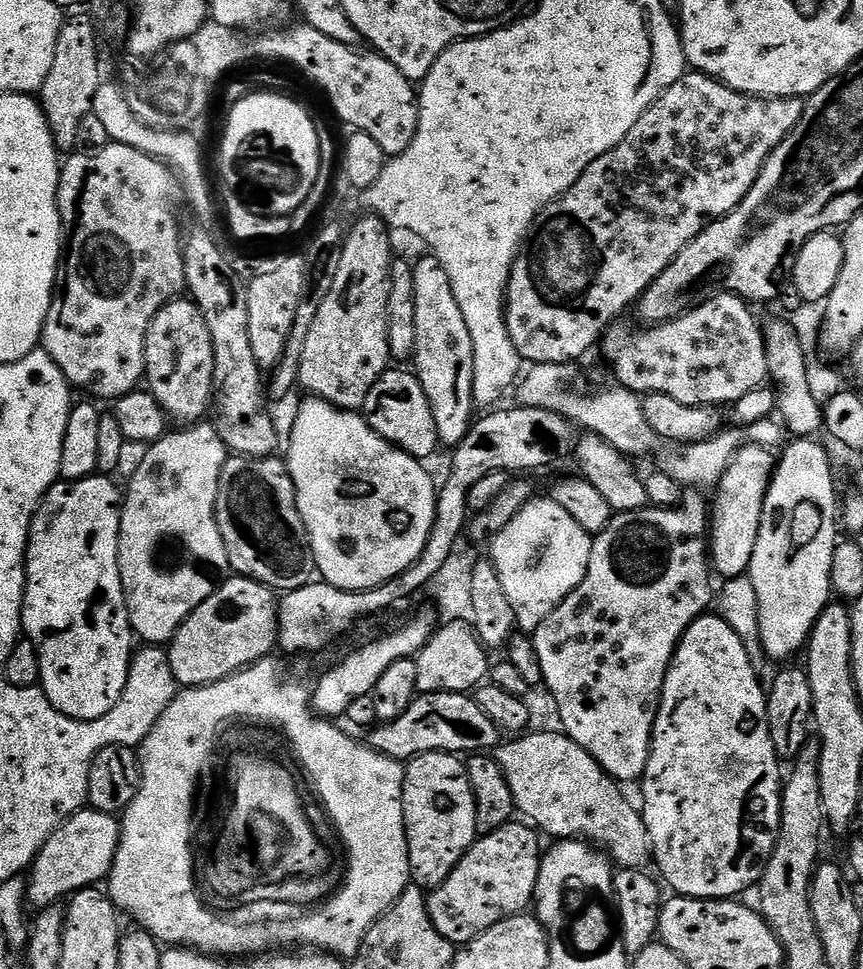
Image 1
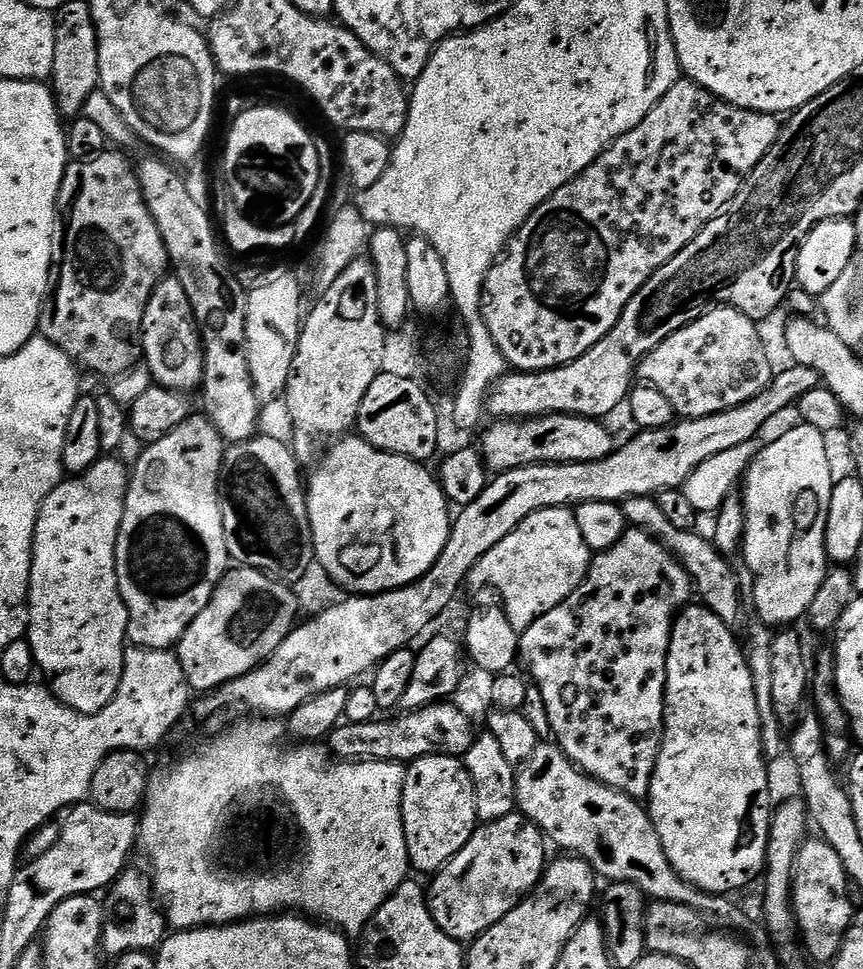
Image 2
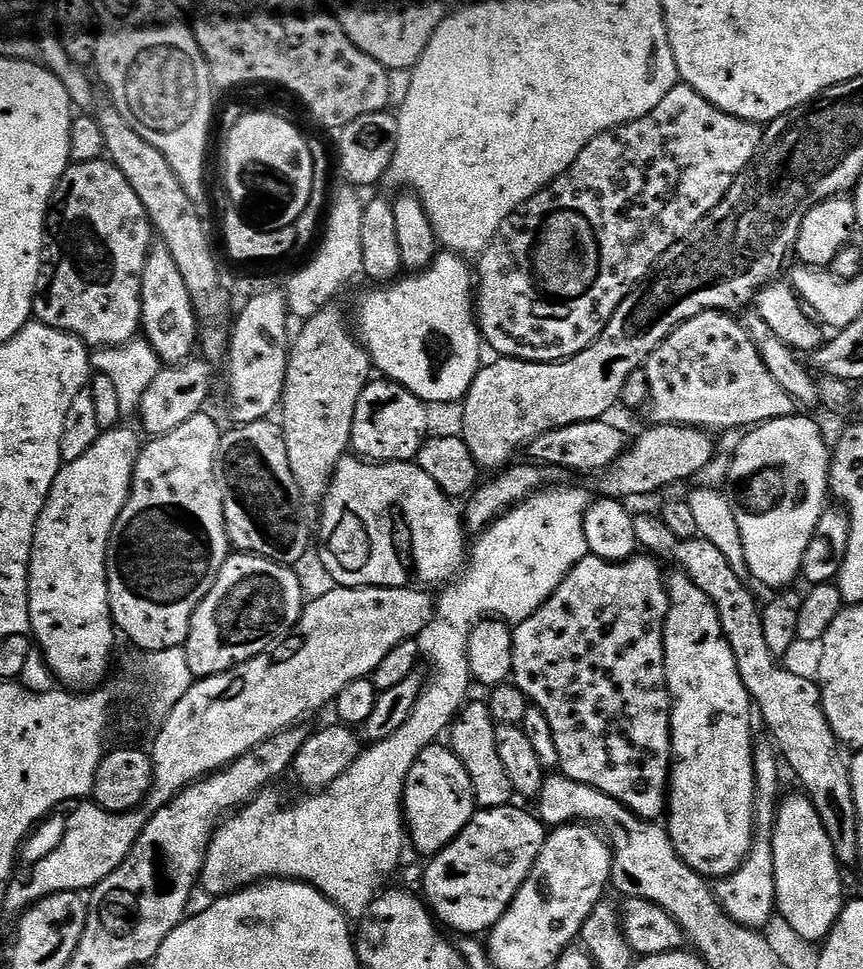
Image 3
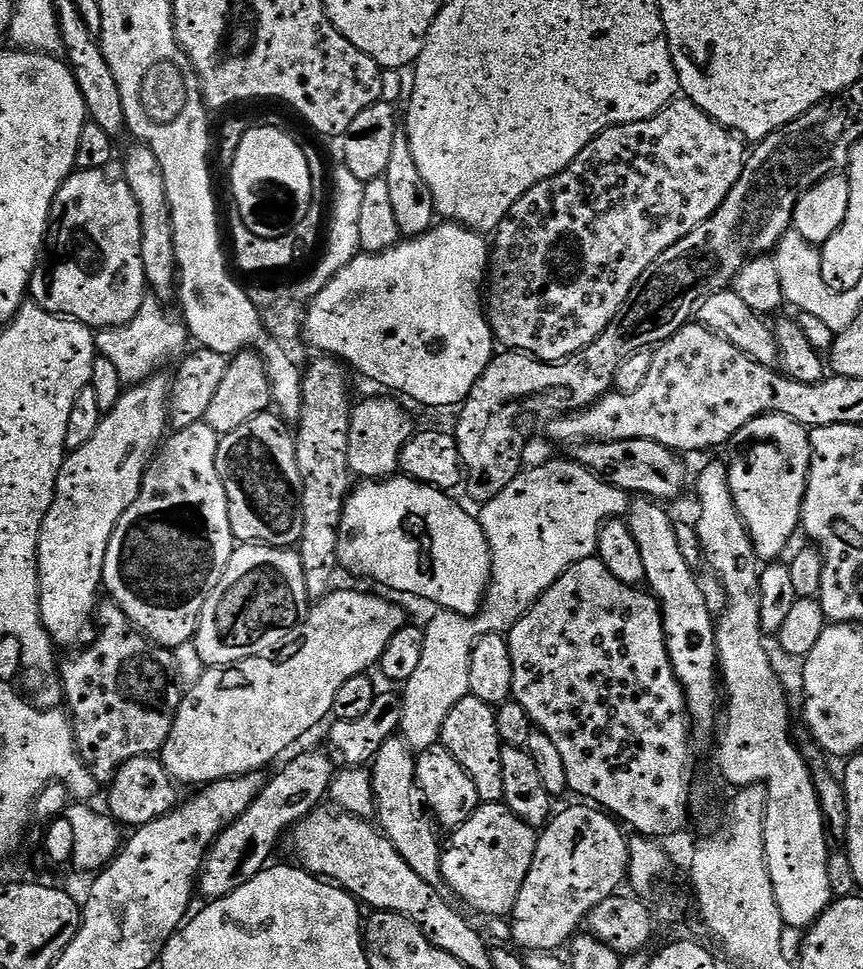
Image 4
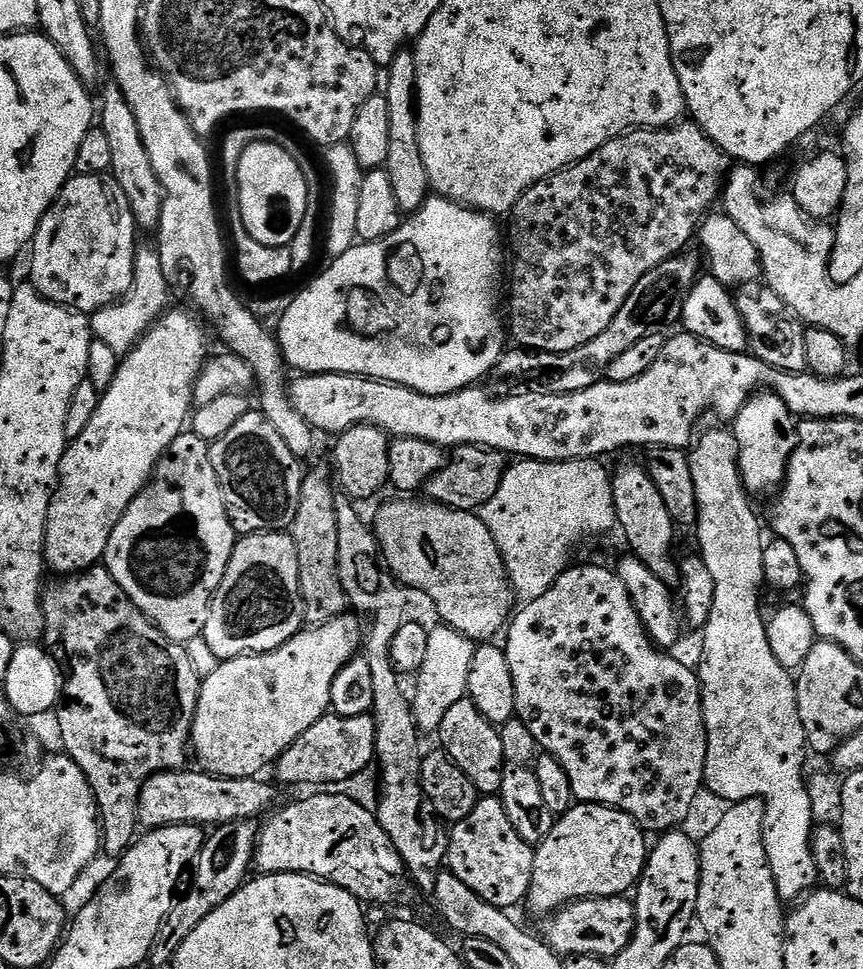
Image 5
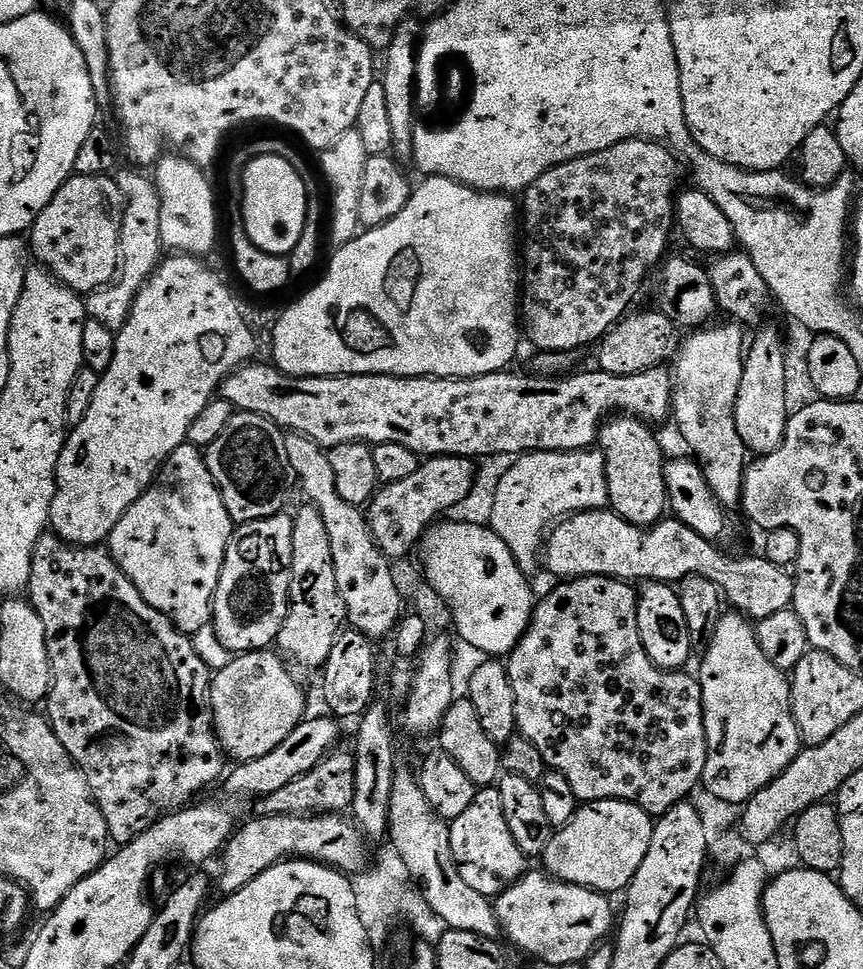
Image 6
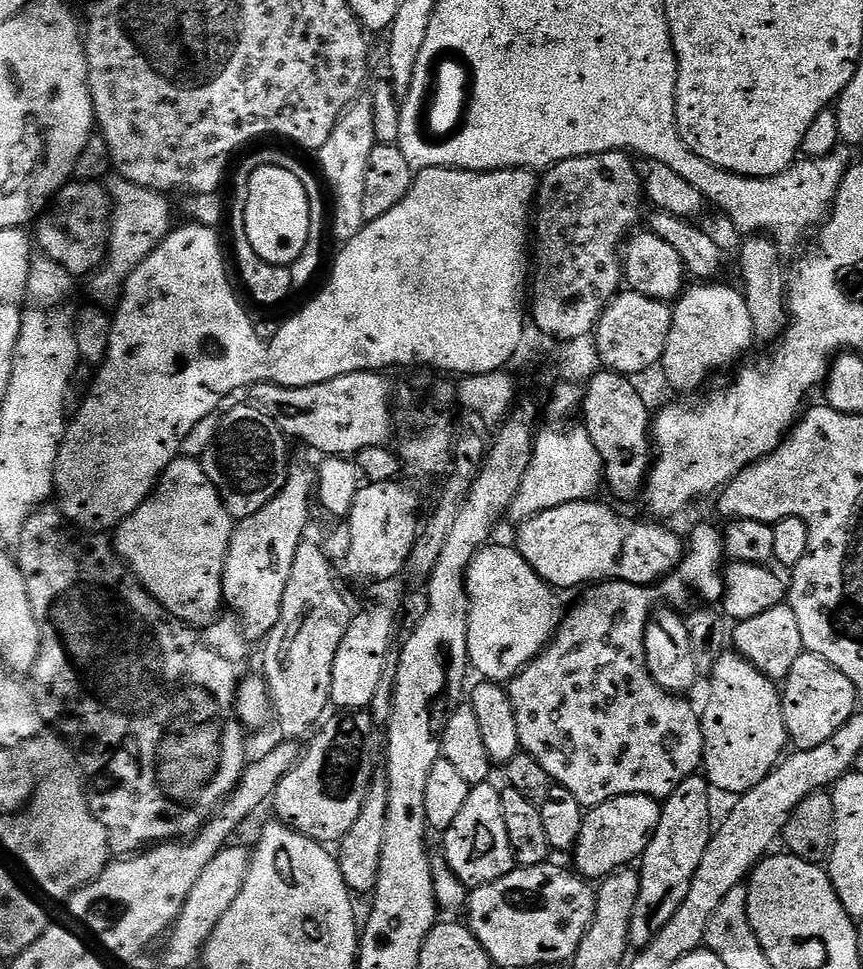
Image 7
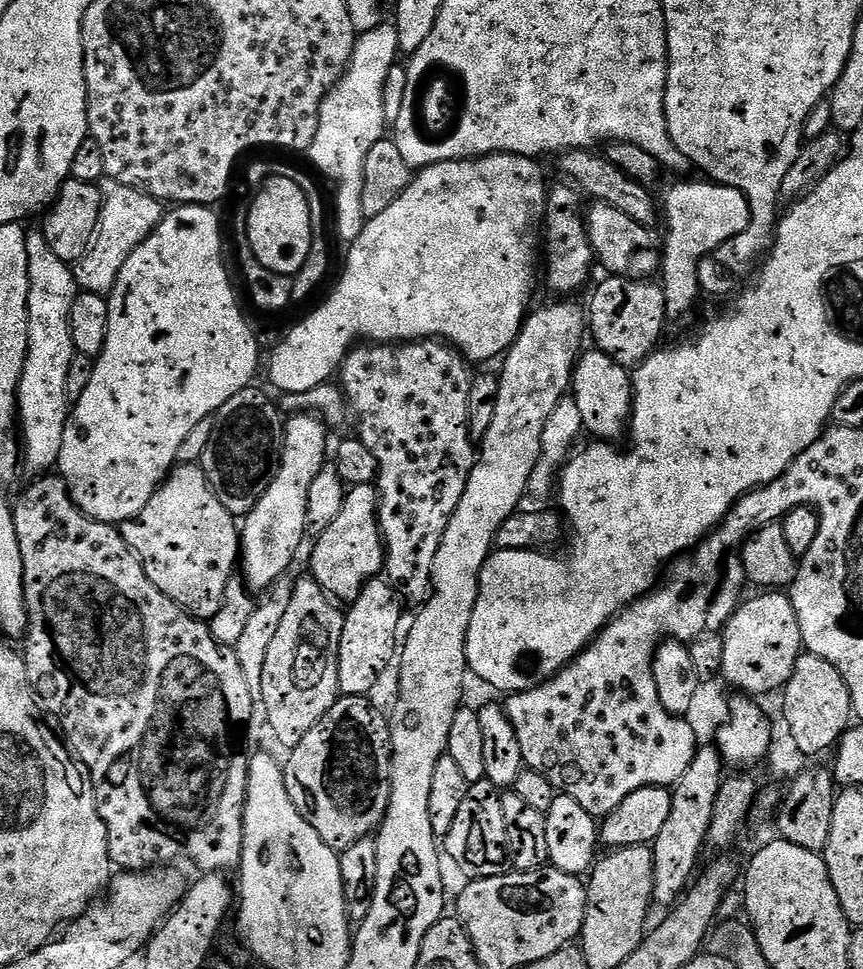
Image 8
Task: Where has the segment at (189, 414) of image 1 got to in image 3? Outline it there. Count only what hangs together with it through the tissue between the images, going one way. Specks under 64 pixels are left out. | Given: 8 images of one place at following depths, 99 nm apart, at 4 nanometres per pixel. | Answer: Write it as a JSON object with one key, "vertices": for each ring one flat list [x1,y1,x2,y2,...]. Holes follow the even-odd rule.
{"vertices":[[163,242,157,243,148,254,148,261,142,274,142,332,152,348,168,366,179,366,191,359,198,348,198,321,196,311,186,290,186,281,174,254]]}

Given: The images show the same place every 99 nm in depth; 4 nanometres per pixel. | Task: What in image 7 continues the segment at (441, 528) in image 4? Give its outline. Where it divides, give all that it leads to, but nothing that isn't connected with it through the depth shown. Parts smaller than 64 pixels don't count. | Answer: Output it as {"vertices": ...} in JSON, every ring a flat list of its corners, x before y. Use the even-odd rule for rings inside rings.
{"vertices":[[485,546,469,562,468,659,488,682,507,682,543,652,558,627,556,596,515,547]]}

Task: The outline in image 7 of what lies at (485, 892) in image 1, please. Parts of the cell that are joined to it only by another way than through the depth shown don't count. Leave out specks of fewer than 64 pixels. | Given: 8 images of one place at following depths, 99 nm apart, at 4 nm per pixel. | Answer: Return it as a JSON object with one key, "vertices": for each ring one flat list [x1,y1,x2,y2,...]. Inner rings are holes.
{"vertices":[[485,782,469,787,468,797,462,810,450,826,443,829,444,849,442,855,447,860,450,870,465,886,475,886,494,882,514,867,510,834,506,834,506,818,502,818,501,789,492,782]]}

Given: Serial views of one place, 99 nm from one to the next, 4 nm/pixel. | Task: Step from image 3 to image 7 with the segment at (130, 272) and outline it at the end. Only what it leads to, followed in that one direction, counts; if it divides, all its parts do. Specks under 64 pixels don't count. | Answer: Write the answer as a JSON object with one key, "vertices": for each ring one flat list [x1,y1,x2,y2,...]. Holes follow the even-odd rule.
{"vertices":[[69,182,35,221,34,244,43,255,54,258,73,278,91,277,108,255,110,201,100,182]]}

